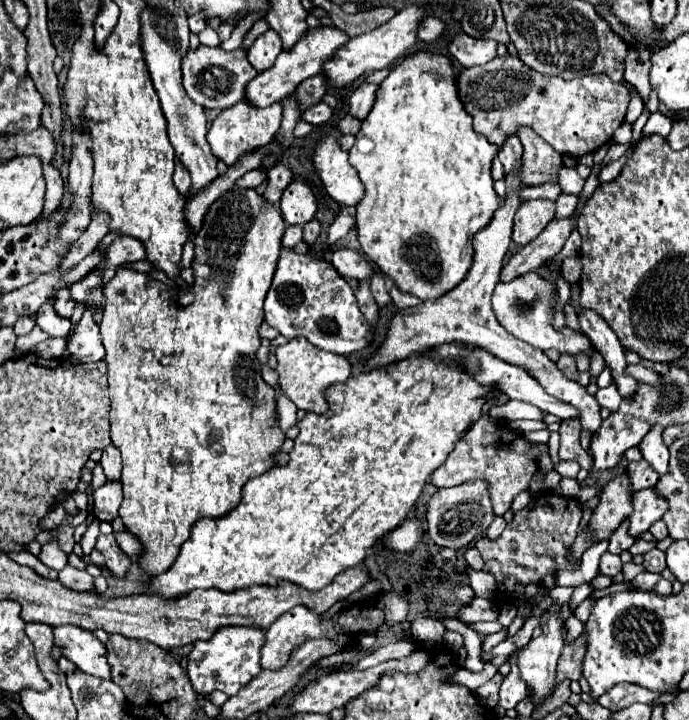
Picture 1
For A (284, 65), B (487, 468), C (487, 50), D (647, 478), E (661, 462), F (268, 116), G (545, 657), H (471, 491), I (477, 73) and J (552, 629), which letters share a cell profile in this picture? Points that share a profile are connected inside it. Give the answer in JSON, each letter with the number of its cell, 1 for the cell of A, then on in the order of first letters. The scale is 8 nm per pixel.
{"A":1,"B":2,"C":3,"D":4,"E":5,"F":6,"G":7,"H":8,"I":9,"J":7}

